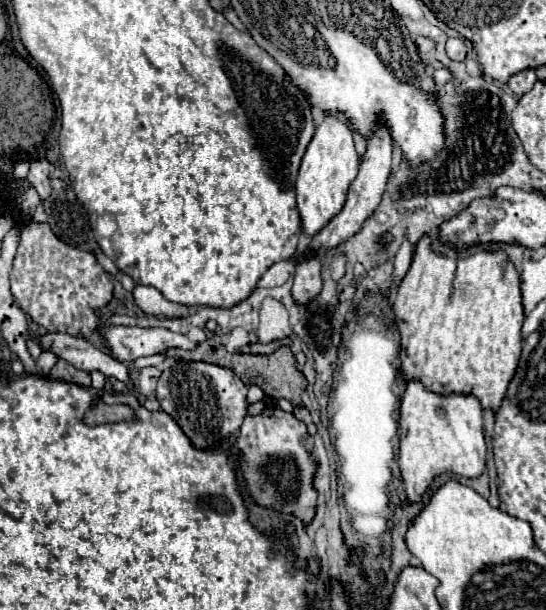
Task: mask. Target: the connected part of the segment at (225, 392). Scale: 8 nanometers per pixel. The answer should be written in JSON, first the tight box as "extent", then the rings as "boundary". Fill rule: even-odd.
{"extent":[157,361,247,449],"boundary":[[[175,361],[173,367],[169,367],[167,371],[161,373],[161,379],[157,383],[157,399],[163,407],[163,411],[169,413],[179,423],[179,427],[183,427],[183,433],[193,441],[193,445],[197,449],[209,449],[209,447],[213,447],[213,443],[217,443],[223,437],[231,437],[241,427],[241,423],[247,415],[245,395],[247,395],[247,387],[243,385],[243,381],[231,369],[211,365],[211,363]],[[175,367],[181,367],[183,373],[177,375]]]}

